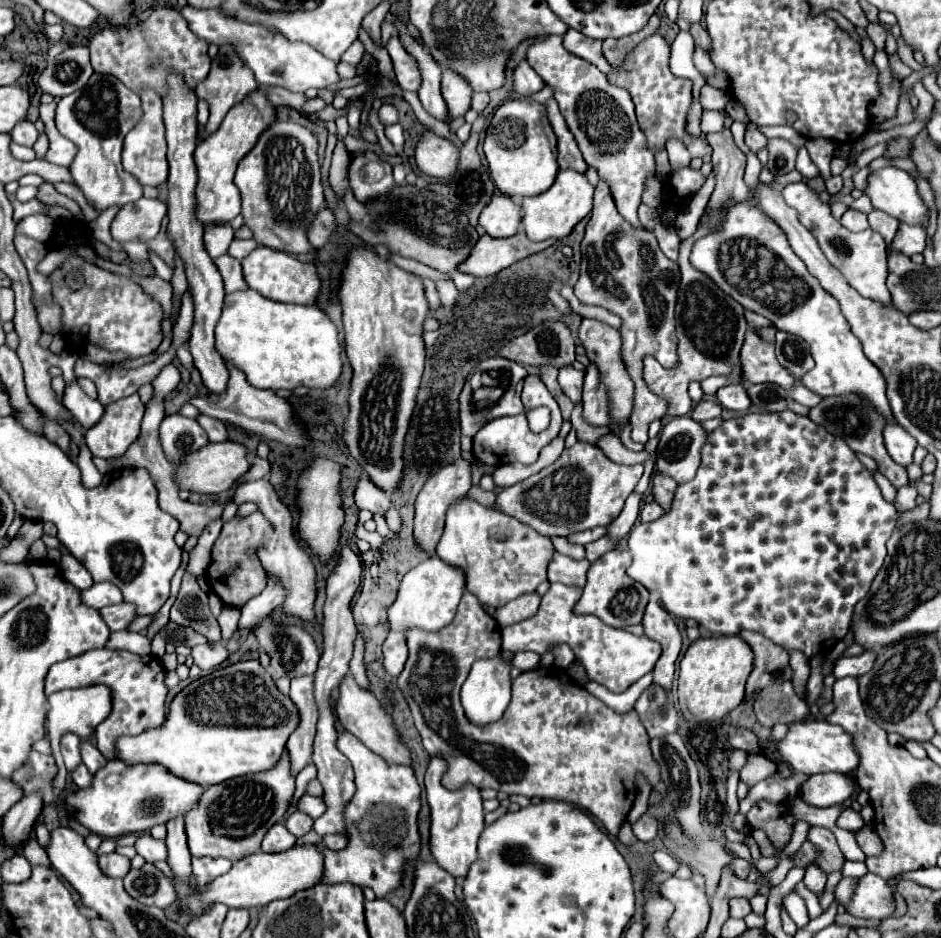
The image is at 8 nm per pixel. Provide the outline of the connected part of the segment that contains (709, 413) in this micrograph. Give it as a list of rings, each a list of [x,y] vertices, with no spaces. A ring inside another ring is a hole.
[[[703,400],[699,402],[693,412],[691,412],[693,420],[697,422],[703,422],[703,420],[709,420],[709,418],[721,418],[721,406],[717,402],[709,402],[709,400]]]

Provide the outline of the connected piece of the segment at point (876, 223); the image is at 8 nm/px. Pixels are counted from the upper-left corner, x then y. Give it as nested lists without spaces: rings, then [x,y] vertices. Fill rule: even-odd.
[[[873,210],[869,214],[869,228],[879,232],[887,244],[891,244],[891,240],[895,238],[895,232],[897,232],[897,226],[899,226],[899,220],[881,212],[881,210]]]

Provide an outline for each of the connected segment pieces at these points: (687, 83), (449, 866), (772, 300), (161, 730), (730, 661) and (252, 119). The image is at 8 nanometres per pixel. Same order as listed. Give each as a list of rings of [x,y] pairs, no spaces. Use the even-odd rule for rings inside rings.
[[[653,34],[645,40],[641,40],[619,66],[613,66],[613,70],[607,74],[611,84],[625,88],[635,104],[639,128],[647,138],[647,148],[657,154],[659,150],[665,150],[667,140],[675,138],[685,144],[691,158],[703,158],[705,154],[711,154],[711,146],[703,138],[695,138],[687,132],[687,114],[693,104],[691,98],[691,80],[677,78],[669,70],[669,42],[661,34]]]
[[[431,756],[427,772],[425,772],[425,792],[427,802],[431,806],[431,852],[441,868],[445,868],[451,876],[465,876],[471,862],[477,860],[477,838],[485,828],[483,822],[483,806],[481,792],[471,788],[471,784],[463,784],[463,788],[449,790],[443,788],[441,778],[447,772],[447,764],[439,756]]]
[[[749,202],[733,206],[721,230],[697,240],[690,262],[707,274],[725,294],[735,298],[745,310],[753,310],[773,322],[777,330],[801,336],[813,354],[815,368],[801,382],[819,396],[857,394],[879,412],[887,422],[895,422],[885,394],[885,380],[879,368],[861,350],[861,340],[851,332],[839,302],[825,292],[807,272],[803,260],[791,250],[783,230]]]
[[[257,660],[237,662],[227,668],[219,668],[213,674],[201,676],[183,688],[171,702],[165,724],[137,736],[121,736],[115,740],[115,758],[125,764],[163,764],[171,774],[195,780],[197,784],[211,786],[235,776],[263,772],[277,764],[289,734],[299,722],[297,708],[289,696],[283,696],[269,672]]]
[[[713,636],[695,640],[679,664],[677,698],[683,716],[689,712],[695,722],[711,724],[737,708],[745,696],[745,682],[751,674],[753,658],[751,646],[741,636]]]
[[[257,88],[243,100],[243,104],[235,104],[231,112],[227,112],[223,124],[209,138],[201,140],[195,148],[195,164],[199,172],[197,184],[197,218],[207,224],[215,220],[229,222],[241,212],[241,194],[233,184],[233,174],[241,158],[257,144],[259,136],[275,122],[277,112],[273,104],[267,104],[267,96],[263,96],[263,88]]]

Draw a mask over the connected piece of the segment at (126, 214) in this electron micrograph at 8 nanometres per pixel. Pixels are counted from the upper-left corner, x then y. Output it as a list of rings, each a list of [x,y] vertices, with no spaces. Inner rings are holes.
[[[139,198],[137,202],[131,202],[117,212],[111,224],[111,236],[117,242],[125,240],[147,242],[159,234],[159,226],[165,214],[167,206],[163,200]]]

